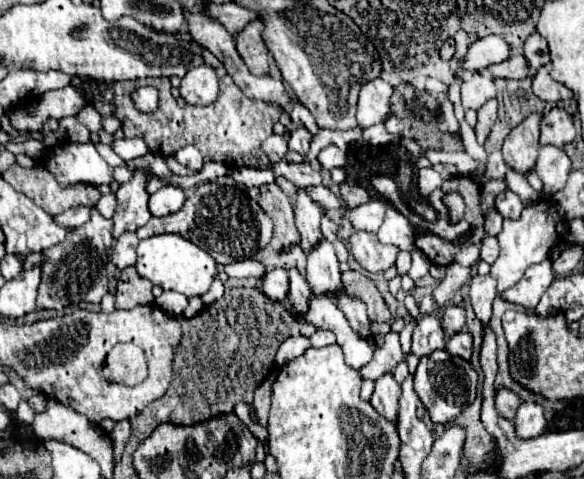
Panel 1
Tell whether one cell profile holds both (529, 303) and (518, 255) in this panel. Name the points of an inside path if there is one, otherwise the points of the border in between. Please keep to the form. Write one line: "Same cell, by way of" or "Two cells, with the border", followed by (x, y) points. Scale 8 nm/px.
Two cells, with the border (499, 293), (503, 293), (506, 289), (520, 281), (524, 273), (532, 265), (540, 264), (548, 258)

